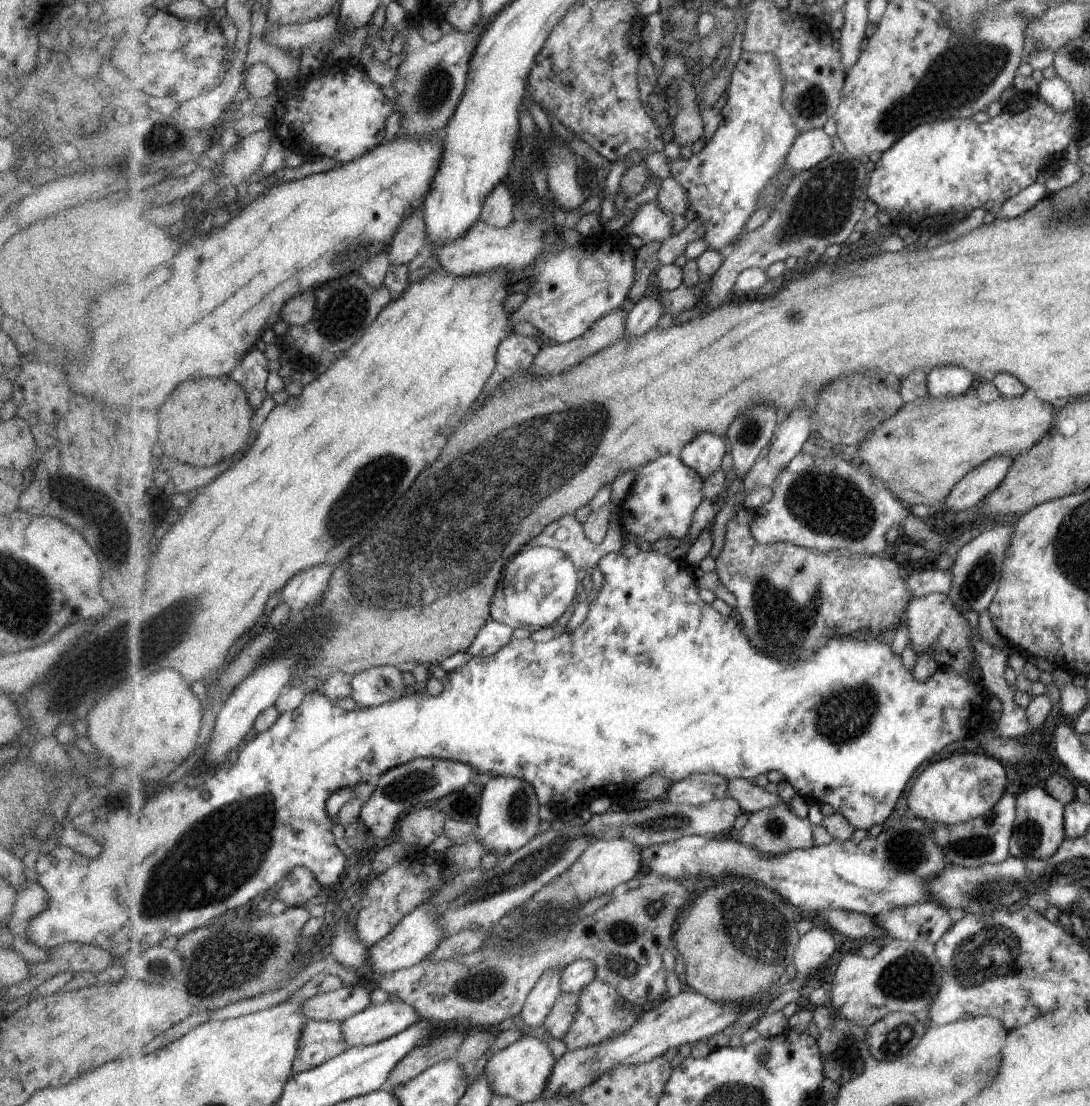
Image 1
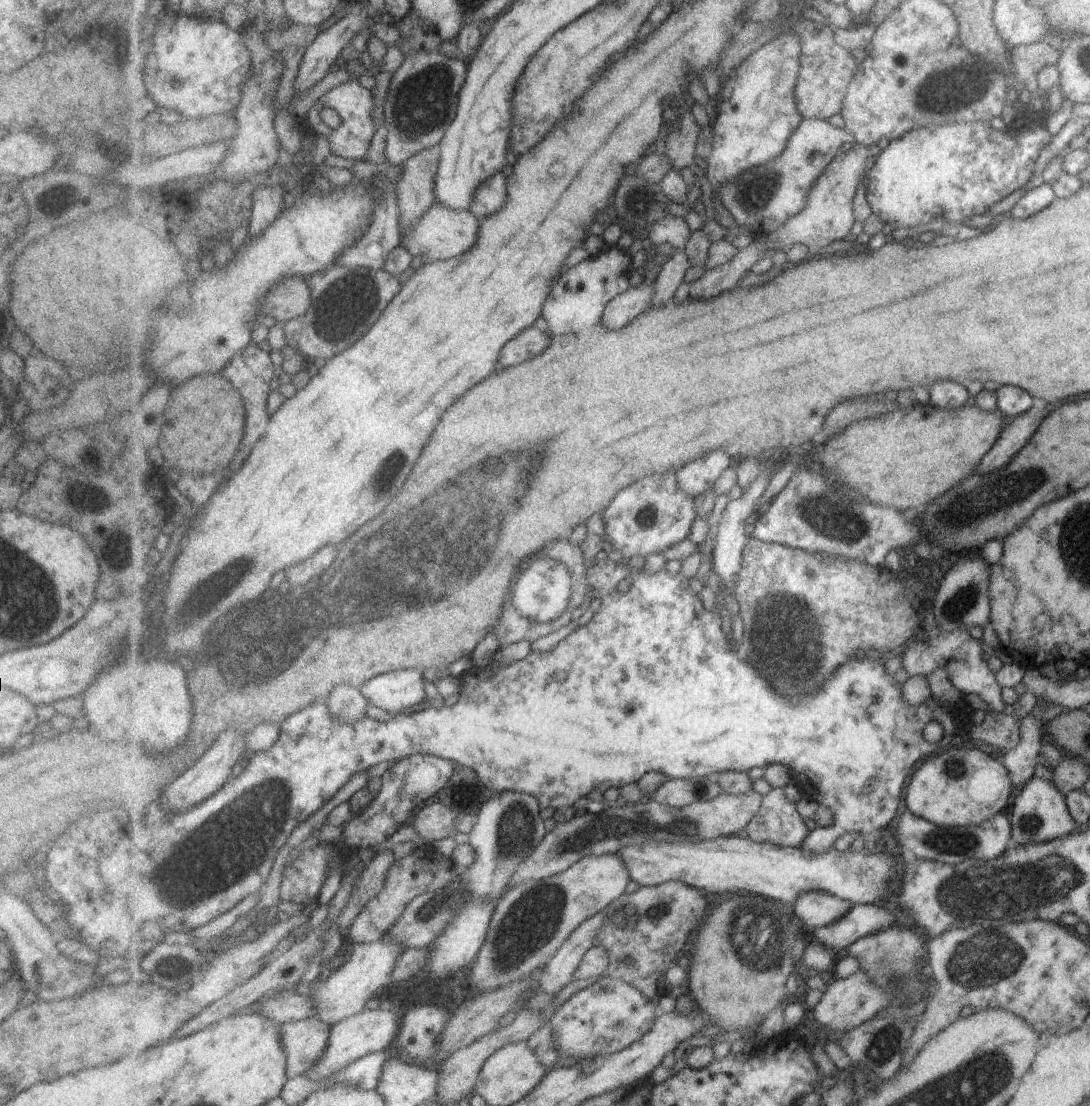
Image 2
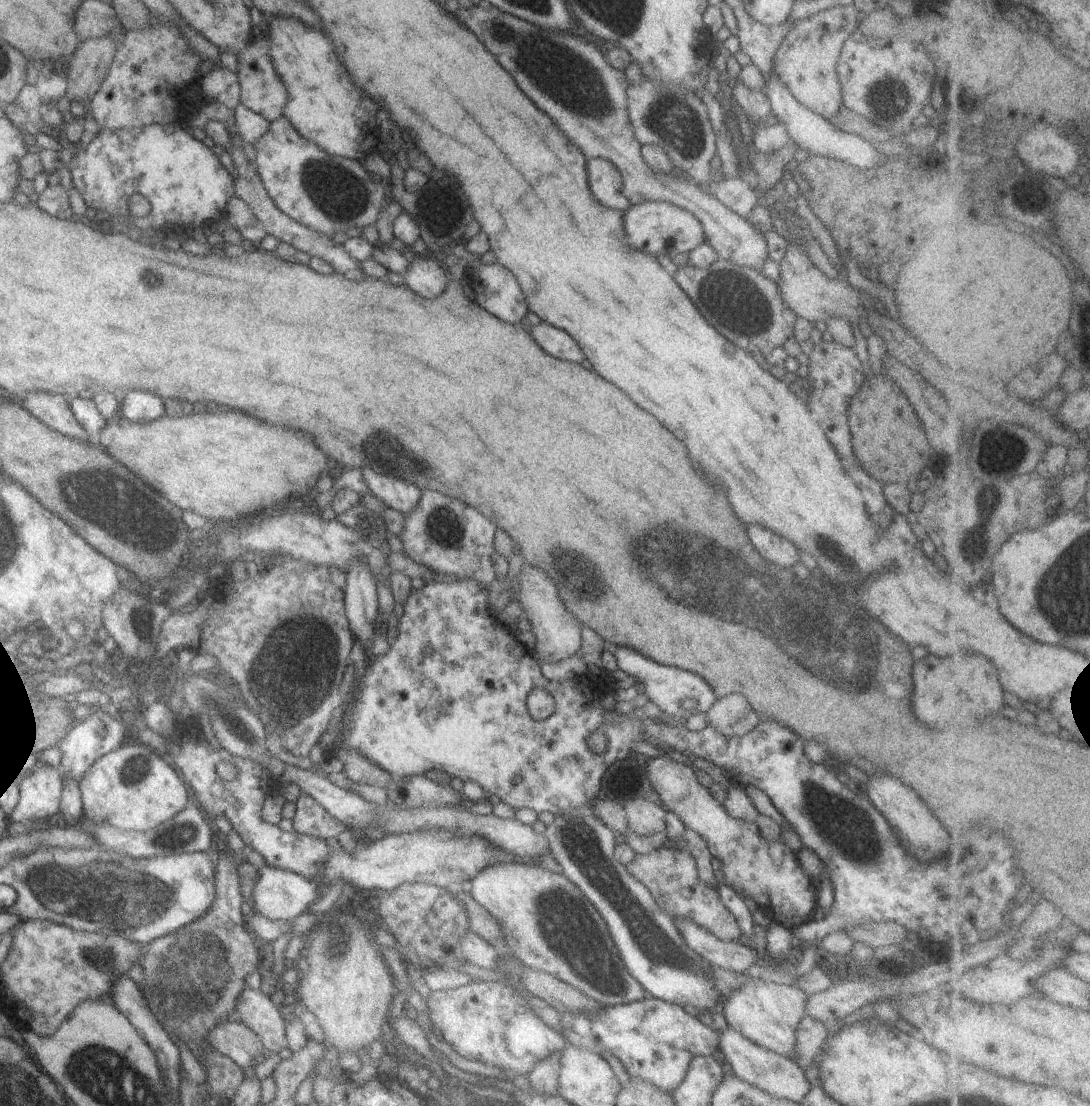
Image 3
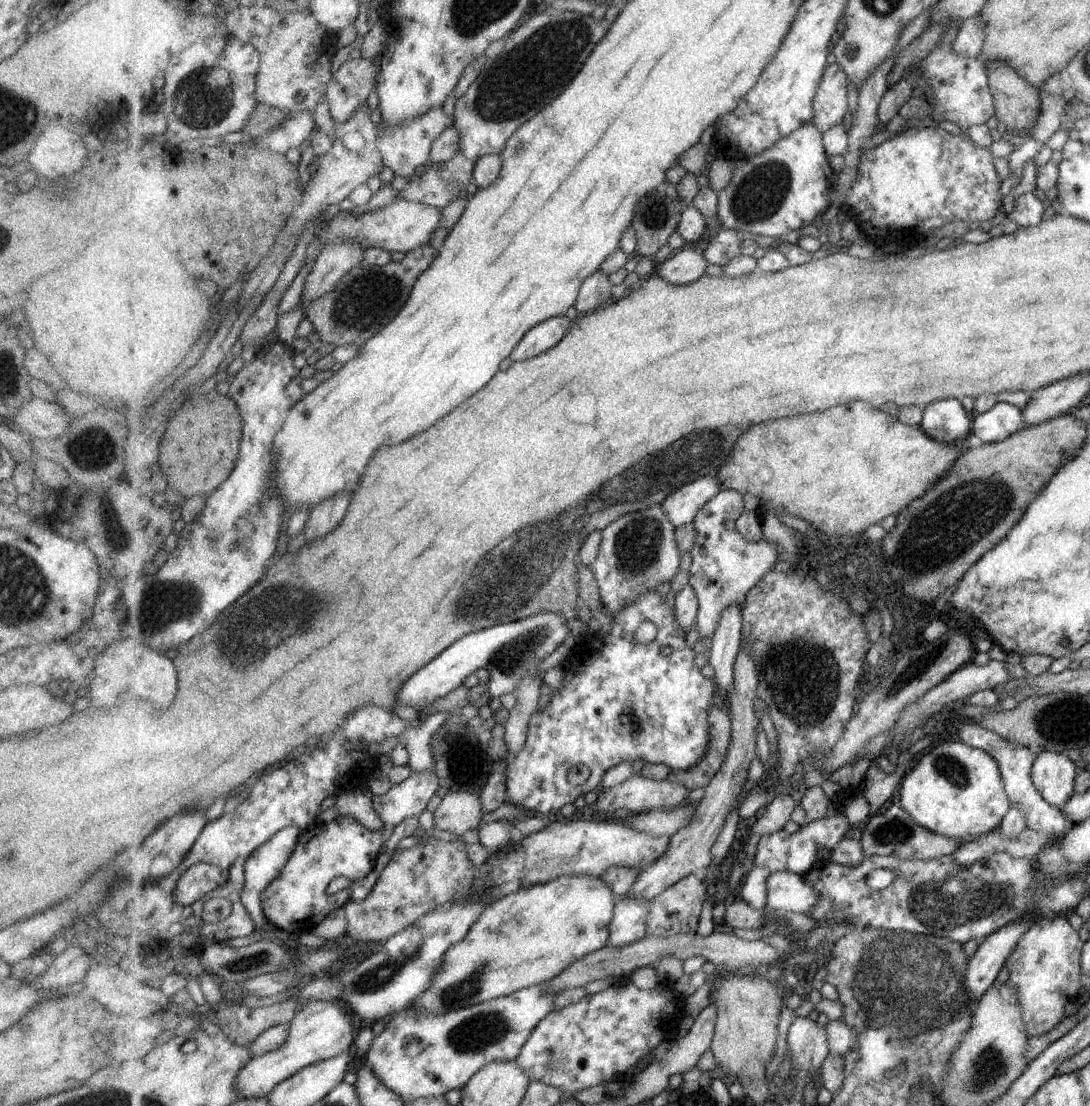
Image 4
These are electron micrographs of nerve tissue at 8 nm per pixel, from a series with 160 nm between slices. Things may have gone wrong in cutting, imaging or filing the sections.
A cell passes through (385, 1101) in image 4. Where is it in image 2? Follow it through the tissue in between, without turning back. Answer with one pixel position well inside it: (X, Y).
(411, 1092)

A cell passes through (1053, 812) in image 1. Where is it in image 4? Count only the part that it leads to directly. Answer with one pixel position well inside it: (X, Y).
(1053, 774)

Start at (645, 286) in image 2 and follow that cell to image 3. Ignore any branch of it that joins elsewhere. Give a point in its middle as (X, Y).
(425, 278)

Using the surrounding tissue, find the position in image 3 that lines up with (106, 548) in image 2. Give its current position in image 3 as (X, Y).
(983, 548)

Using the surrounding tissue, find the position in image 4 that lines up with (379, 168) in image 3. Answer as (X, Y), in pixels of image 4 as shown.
(710, 168)

